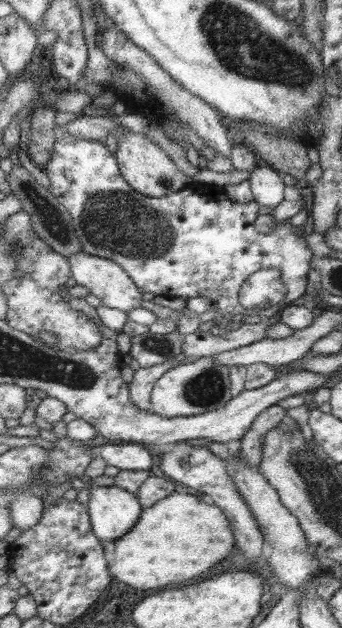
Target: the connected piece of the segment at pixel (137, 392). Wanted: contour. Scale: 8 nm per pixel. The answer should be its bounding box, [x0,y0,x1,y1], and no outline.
[128,360,179,411]

